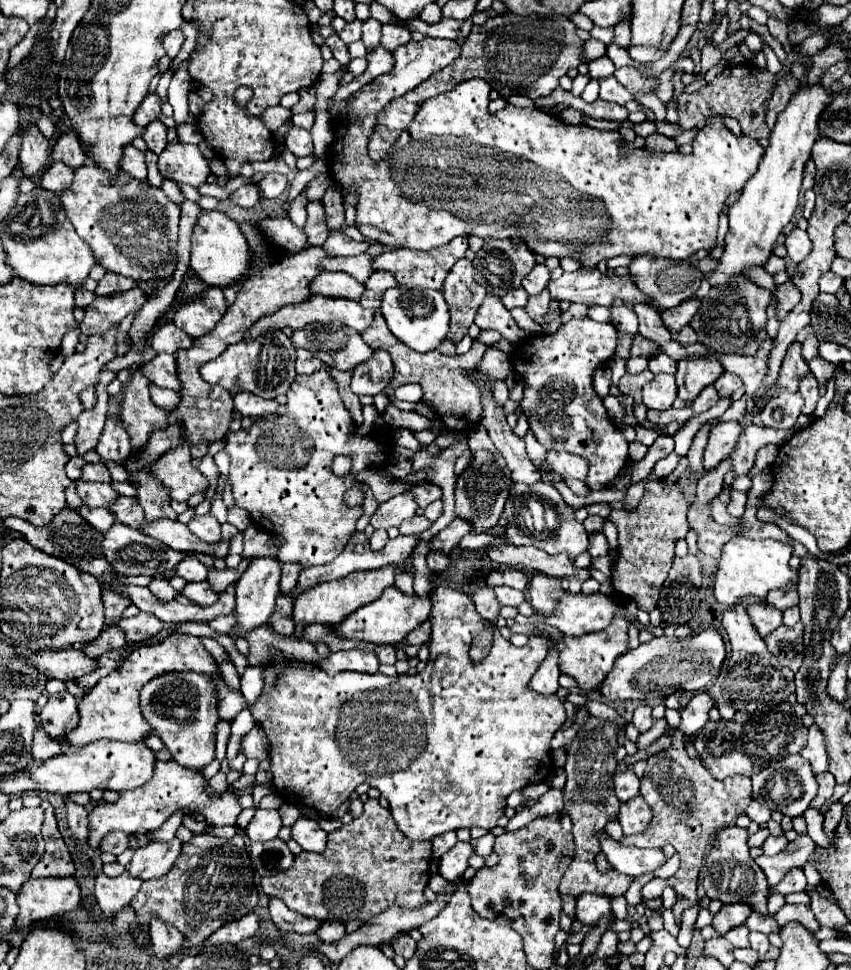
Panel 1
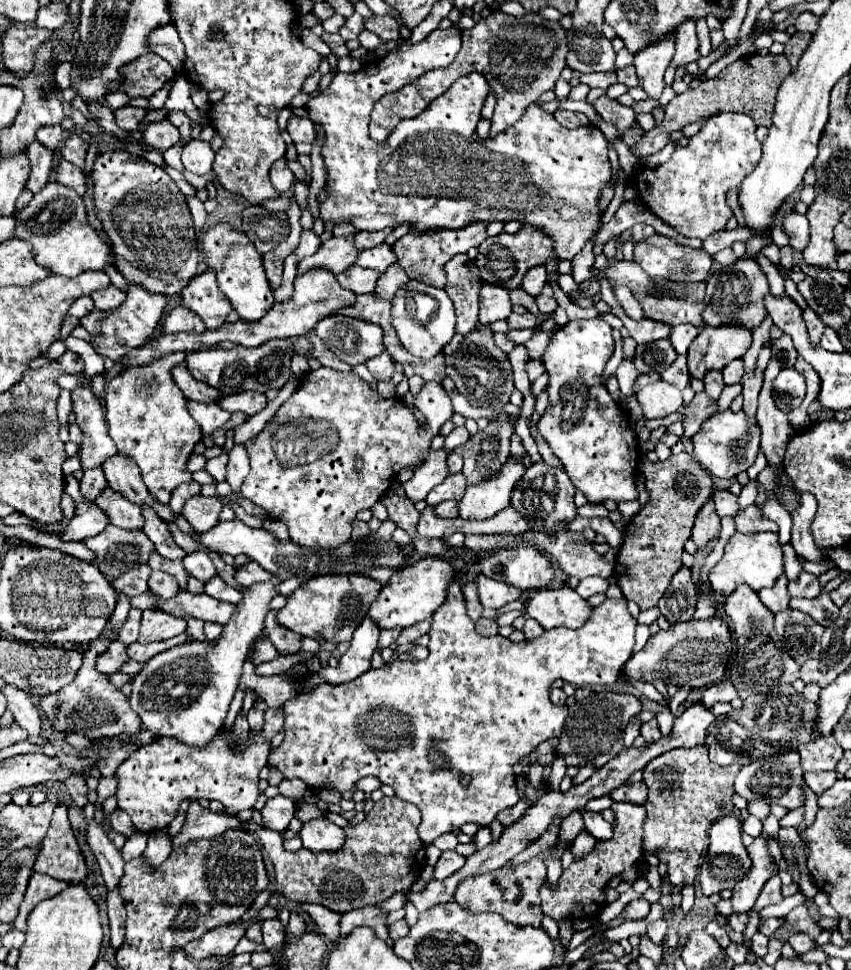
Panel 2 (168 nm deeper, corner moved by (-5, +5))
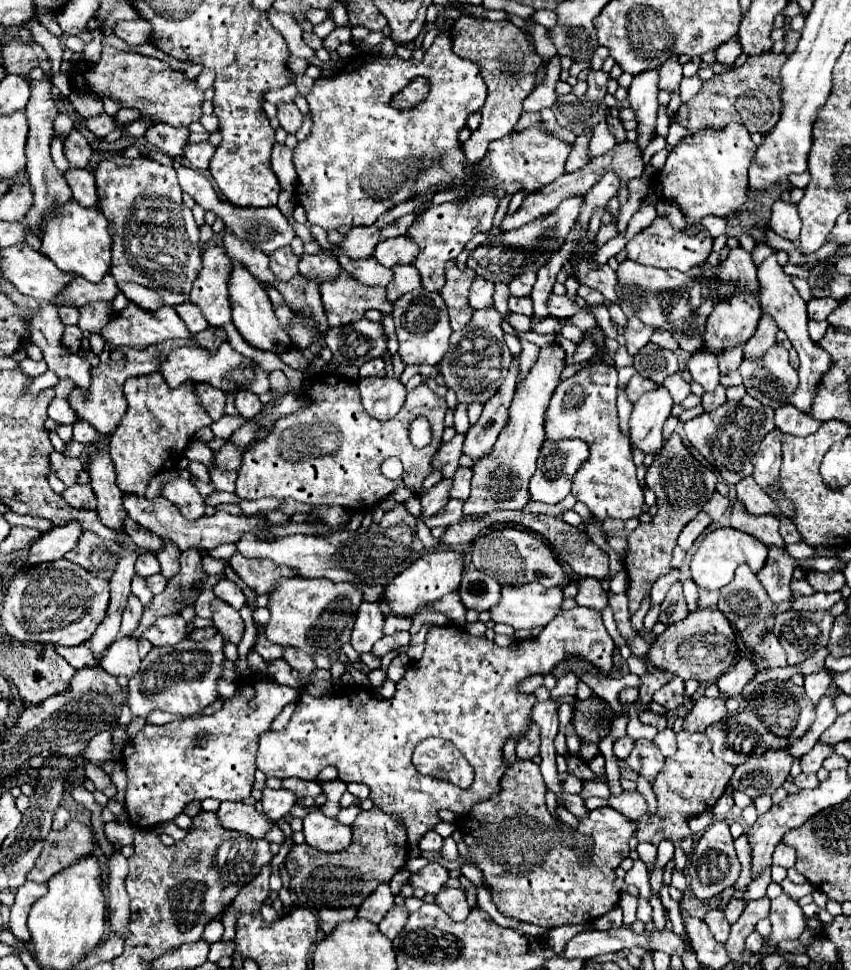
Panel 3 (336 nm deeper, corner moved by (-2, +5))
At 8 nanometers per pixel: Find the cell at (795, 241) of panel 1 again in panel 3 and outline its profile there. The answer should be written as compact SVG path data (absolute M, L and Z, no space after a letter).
M778 200L772 206L772 220L770 220L770 228L780 234L786 240L798 240L800 236L800 228L802 228L802 220L798 216L798 210L794 204L788 204L784 200Z

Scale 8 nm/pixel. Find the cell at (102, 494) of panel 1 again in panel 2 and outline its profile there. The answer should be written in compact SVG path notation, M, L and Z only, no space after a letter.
M105 488L95 504L99 508L103 508L103 512L107 512L111 524L125 528L125 530L143 530L143 514L141 508L131 504L129 500L123 500L123 496L119 496L119 492L113 492L111 488Z

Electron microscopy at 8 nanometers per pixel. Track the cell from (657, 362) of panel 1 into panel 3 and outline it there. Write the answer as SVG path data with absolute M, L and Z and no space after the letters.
M676 372L676 374L668 376L668 378L664 380L664 384L662 384L662 386L670 390L670 394L672 394L672 398L674 398L674 402L676 402L676 404L680 404L680 402L690 394L690 384L682 378L682 374L680 374L680 372Z

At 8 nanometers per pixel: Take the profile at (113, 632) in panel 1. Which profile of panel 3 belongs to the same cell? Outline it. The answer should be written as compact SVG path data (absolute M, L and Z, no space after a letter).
M130 594L128 598L128 606L124 610L122 616L122 628L120 628L120 636L130 636L136 632L136 628L140 626L140 618L142 618L142 604L136 596Z

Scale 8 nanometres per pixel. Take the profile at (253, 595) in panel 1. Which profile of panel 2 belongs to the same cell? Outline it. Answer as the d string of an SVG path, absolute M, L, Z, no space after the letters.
M273 584L251 586L243 592L243 602L237 604L233 618L223 626L217 640L189 640L145 662L143 670L133 678L129 704L147 730L157 736L177 736L185 744L205 746L223 728L227 708L239 686L243 662L247 660L247 648L263 632L273 596Z

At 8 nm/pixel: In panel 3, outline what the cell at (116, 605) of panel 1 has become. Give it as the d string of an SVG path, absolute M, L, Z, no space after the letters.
M142 554L142 556L138 556L138 560L136 560L136 574L138 576L148 578L148 576L152 576L156 572L160 572L160 564L158 564L158 560L156 560L154 554Z

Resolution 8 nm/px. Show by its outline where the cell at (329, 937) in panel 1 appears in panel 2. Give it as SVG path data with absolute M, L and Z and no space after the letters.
M379 906L351 910L341 918L341 936L347 936L355 926L369 926L375 932L383 934L383 938L387 938L387 916L389 912L381 910Z

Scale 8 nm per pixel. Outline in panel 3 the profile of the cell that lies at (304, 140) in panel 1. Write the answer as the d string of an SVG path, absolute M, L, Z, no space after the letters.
M280 104L278 106L278 120L280 120L280 126L288 134L296 134L296 130L302 126L302 114L296 108L296 104Z

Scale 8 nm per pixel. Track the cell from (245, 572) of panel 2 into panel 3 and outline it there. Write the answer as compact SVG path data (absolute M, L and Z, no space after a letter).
M238 552L230 558L230 566L258 594L270 592L282 578L296 576L296 572L292 572L292 568L276 568L276 564L268 564L268 560L248 560L248 558L240 556Z

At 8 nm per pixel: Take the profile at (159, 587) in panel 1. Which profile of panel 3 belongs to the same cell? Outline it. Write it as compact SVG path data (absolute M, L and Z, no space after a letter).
M158 572L158 574L148 576L148 578L146 578L146 584L148 584L148 588L150 588L152 594L160 594L160 592L164 592L164 588L166 588L166 584L168 584L168 578L162 576L162 572Z

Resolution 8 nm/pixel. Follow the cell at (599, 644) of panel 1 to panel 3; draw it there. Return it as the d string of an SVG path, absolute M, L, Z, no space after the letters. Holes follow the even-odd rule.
M580 606L560 612L560 616L556 616L556 620L552 620L552 624L548 624L536 638L516 640L504 648L486 636L472 636L464 628L452 624L434 624L428 628L428 632L434 636L426 636L422 658L408 666L406 674L396 684L396 694L390 700L378 698L368 688L356 688L356 692L350 690L342 694L324 694L320 698L304 692L288 726L282 732L264 732L260 736L260 748L256 754L257 769L274 778L296 776L302 780L316 780L320 770L334 766L342 782L364 782L372 790L372 800L384 806L384 812L402 816L408 828L408 844L418 846L420 838L438 822L442 822L438 816L440 810L452 810L460 818L466 816L478 802L484 802L500 792L500 780L506 770L502 748L510 738L518 742L528 732L532 724L532 708L538 702L534 694L520 692L518 684L532 674L552 674L560 662L570 658L580 658L592 664L600 674L610 674L612 652L616 648L600 612ZM428 736L450 740L460 752L464 752L476 774L474 784L468 790L432 776L422 776L414 768L412 752L416 744Z

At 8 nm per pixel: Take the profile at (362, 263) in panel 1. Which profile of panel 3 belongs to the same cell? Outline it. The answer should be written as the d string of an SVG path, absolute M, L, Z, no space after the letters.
M398 236L392 240L384 240L376 246L372 258L376 258L382 266L392 268L396 264L410 264L416 258L416 244L408 240L408 236Z

